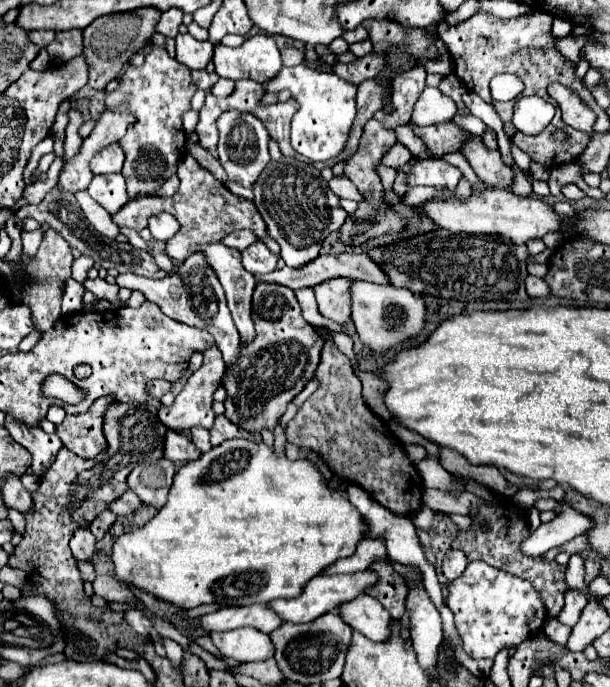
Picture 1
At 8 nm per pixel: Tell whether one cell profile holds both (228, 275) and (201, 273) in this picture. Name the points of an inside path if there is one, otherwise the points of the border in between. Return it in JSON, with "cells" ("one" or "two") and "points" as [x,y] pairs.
{"cells":"two","points":[[195,253],[204,255],[210,268],[214,269],[219,283],[224,289],[228,308],[240,335],[241,345]]}

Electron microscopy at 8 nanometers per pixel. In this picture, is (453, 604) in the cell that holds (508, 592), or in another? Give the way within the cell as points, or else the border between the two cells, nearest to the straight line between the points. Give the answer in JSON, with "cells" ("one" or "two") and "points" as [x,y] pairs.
{"cells":"one","points":[[478,594]]}

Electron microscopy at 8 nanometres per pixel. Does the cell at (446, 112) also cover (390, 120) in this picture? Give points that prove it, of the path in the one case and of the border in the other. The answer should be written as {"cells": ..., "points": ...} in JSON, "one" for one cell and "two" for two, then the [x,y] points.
{"cells":"two","points":[[411,121],[414,106],[416,105],[418,98],[420,98],[420,96],[422,95],[422,92],[424,91],[425,87]]}

